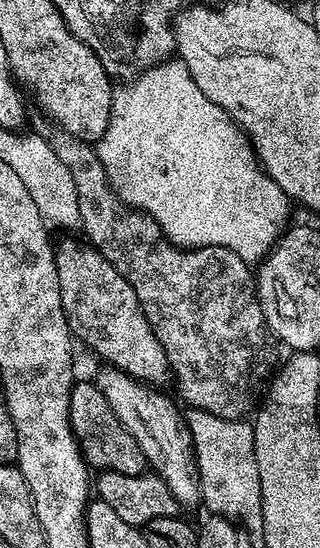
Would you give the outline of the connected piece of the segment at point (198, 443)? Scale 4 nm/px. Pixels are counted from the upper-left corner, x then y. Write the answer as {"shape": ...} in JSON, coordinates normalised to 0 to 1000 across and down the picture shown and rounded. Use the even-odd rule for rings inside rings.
{"shape":[[[591,746],[575,759],[597,794],[603,841],[622,869],[625,914],[666,943],[797,951],[816,931],[816,876],[794,827],[788,770],[694,765],[641,748]]]}

